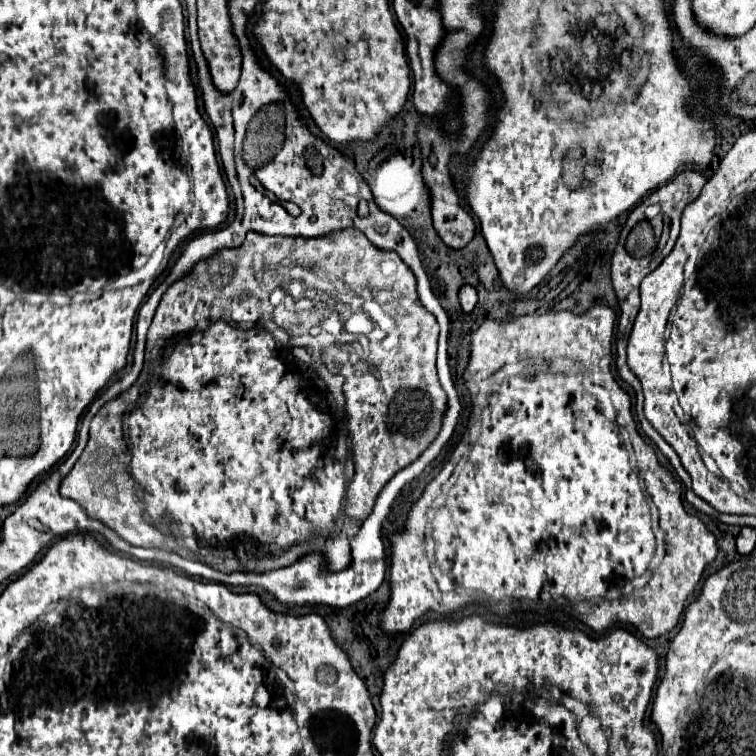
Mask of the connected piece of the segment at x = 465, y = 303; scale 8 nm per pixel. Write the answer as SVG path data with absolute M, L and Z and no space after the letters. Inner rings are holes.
M469 284L461 286L461 290L459 290L459 302L461 302L461 308L465 312L471 312L475 308L475 304L477 304L477 292L475 292L475 288L469 286Z

